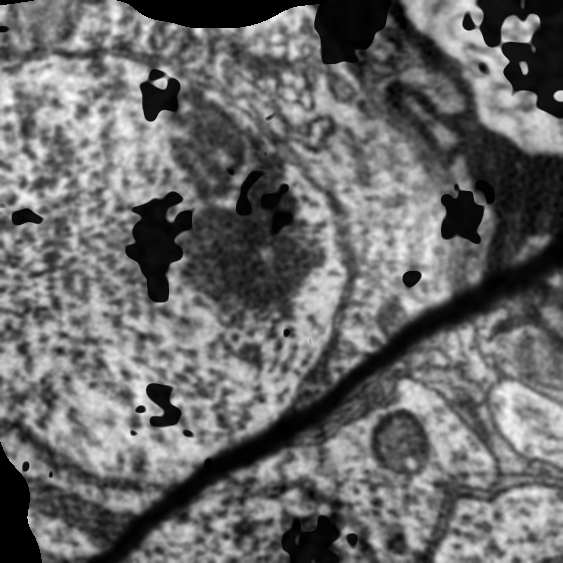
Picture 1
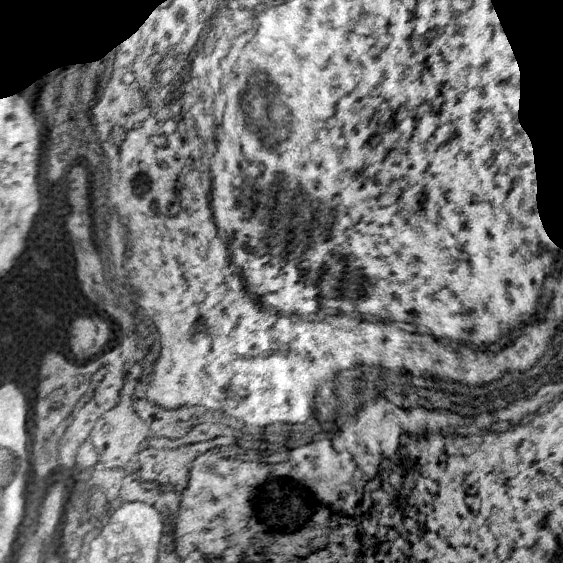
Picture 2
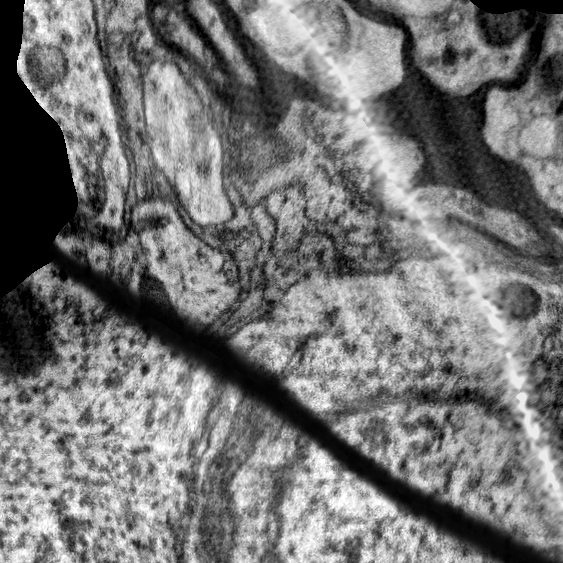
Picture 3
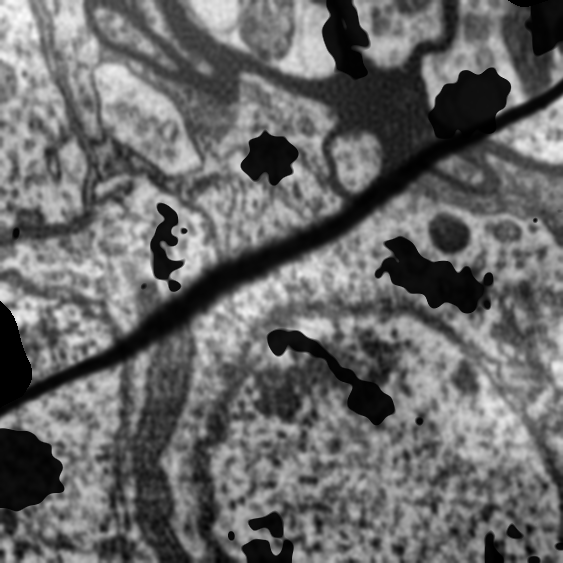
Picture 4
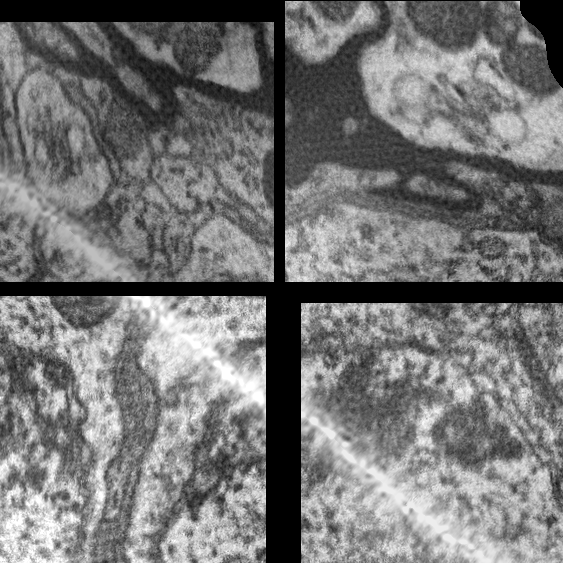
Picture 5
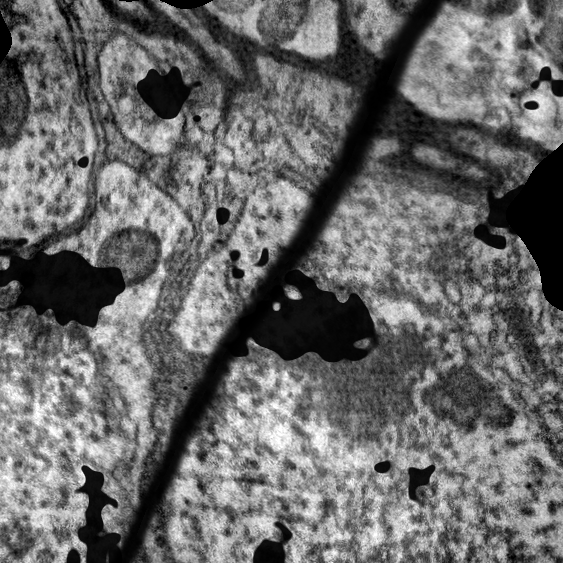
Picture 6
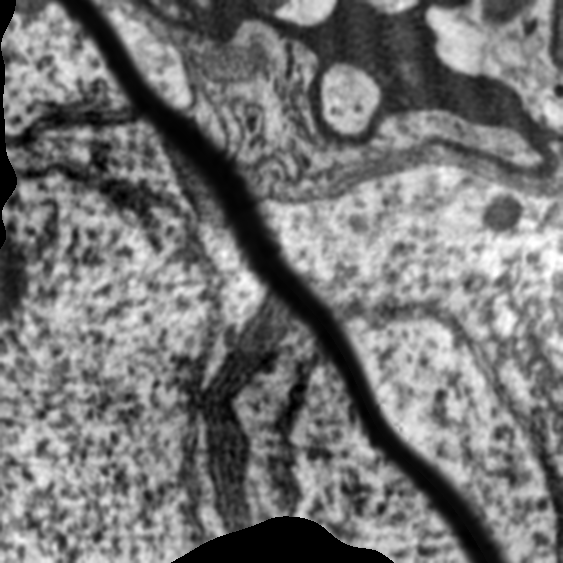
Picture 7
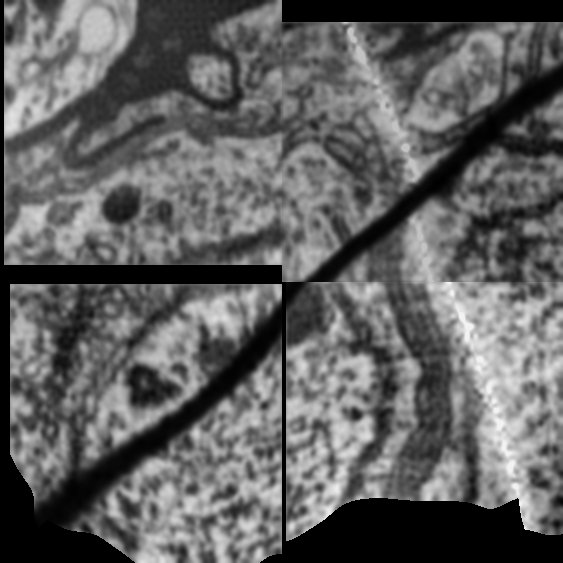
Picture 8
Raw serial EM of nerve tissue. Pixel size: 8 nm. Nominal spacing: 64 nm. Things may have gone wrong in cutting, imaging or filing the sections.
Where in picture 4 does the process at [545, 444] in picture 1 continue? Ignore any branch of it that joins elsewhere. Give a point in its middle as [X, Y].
[132, 112]

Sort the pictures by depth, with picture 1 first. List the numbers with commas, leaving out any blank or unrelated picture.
1, 6, 5, 2, 8, 4, 3, 7

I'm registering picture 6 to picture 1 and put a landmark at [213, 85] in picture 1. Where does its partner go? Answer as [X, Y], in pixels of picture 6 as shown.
[512, 384]

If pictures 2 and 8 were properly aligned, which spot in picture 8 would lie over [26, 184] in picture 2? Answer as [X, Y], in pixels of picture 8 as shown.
[76, 86]

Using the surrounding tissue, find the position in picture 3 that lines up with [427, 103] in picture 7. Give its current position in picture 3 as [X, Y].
[457, 180]

